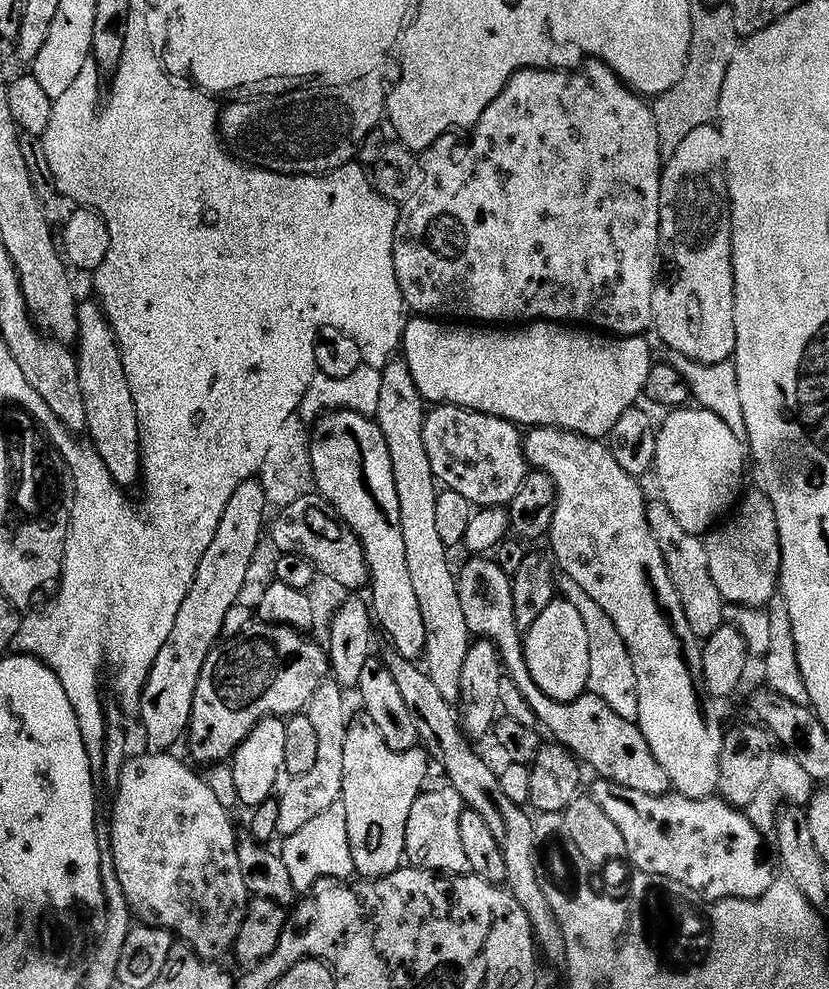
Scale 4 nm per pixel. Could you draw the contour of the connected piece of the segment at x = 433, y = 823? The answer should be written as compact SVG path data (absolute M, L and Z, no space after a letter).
M451 786L425 790L410 810L410 822L406 822L406 846L404 854L413 868L425 868L427 872L462 876L472 872L470 858L466 858L466 846L462 846L462 814L466 811L464 800Z

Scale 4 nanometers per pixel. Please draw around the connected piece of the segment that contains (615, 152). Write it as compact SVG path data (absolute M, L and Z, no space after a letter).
M595 66L585 72L552 72L547 68L523 68L516 72L514 78L510 78L508 85L490 102L490 106L482 114L476 127L471 129L472 141L469 144L455 144L452 138L445 138L434 142L419 157L420 169L422 170L422 187L418 194L410 198L408 204L403 205L400 221L396 227L394 238L394 270L398 278L398 286L404 295L404 303L413 313L424 318L451 318L456 322L479 322L484 326L516 326L521 322L559 322L565 326L587 326L592 330L599 330L604 334L615 334L617 337L638 336L653 327L652 307L654 306L654 294L656 293L656 281L658 279L658 261L660 260L660 199L662 198L662 178L666 157L660 147L660 135L656 119L652 113L652 104L645 97L633 92L611 68L607 66Z

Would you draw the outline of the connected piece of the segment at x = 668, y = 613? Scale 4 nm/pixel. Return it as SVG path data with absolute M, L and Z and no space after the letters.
M533 427L529 432L532 433L524 436L524 452L528 456L529 465L548 475L556 487L556 509L550 533L553 552L551 555L554 557L559 571L561 573L564 571L563 575L567 579L578 582L578 586L582 586L582 590L586 590L586 594L590 594L590 598L594 598L594 602L598 602L598 606L602 606L602 610L606 610L606 614L610 614L610 622L614 622L614 626L618 626L618 634L622 634L622 642L626 642L626 650L630 654L630 662L634 662L634 674L638 678L638 718L635 723L638 725L640 733L646 738L654 758L658 758L658 766L662 766L662 770L666 770L672 788L679 795L691 800L706 800L715 797L718 792L718 772L726 735L726 723L724 724L719 710L716 709L717 701L710 698L708 692L705 691L702 644L694 634L694 630L690 630L690 622L686 622L686 610L682 610L682 598L678 598L678 590L670 578L666 558L662 558L662 550L658 550L658 542L650 530L646 495L644 496L643 490L640 489L641 481L635 476L626 474L626 470L622 470L622 466L618 466L618 458L614 458L611 448L599 439L591 436L579 436L576 432L565 432L563 428Z

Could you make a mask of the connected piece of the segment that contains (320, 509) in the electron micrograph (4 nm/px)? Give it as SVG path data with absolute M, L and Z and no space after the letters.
M311 494L299 498L298 501L285 507L279 514L281 516L277 518L276 525L273 528L271 525L270 539L280 554L293 552L299 556L306 557L316 567L317 573L321 577L329 576L340 588L367 589L369 587L368 563L366 562L366 554L364 553L362 542L354 529L340 517L338 510L334 510L334 506L328 500L325 500L319 494Z

